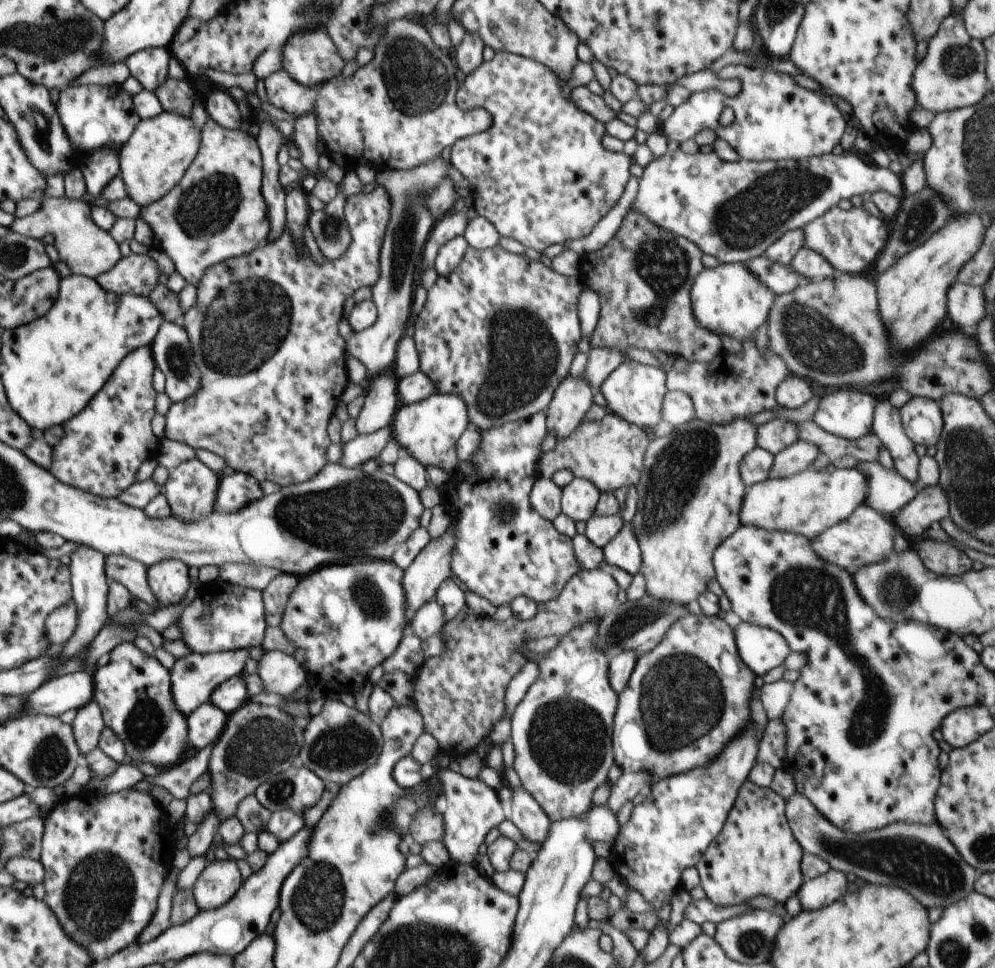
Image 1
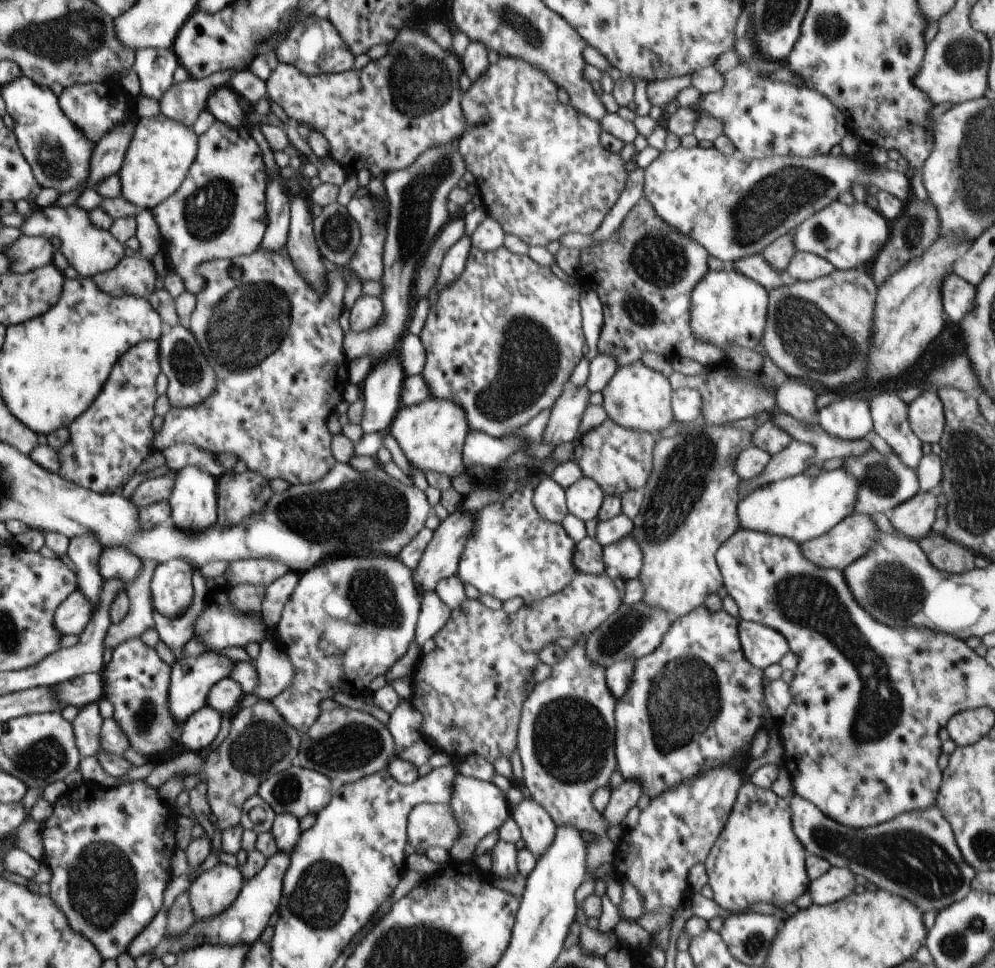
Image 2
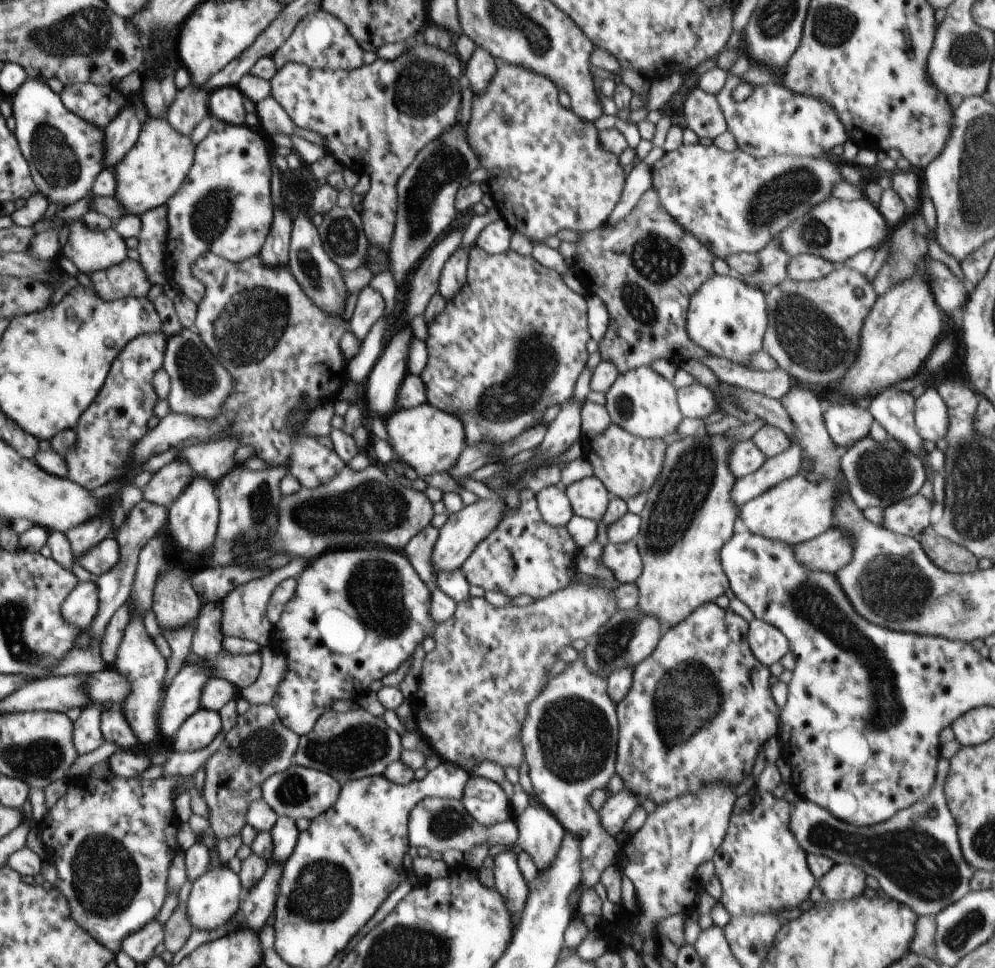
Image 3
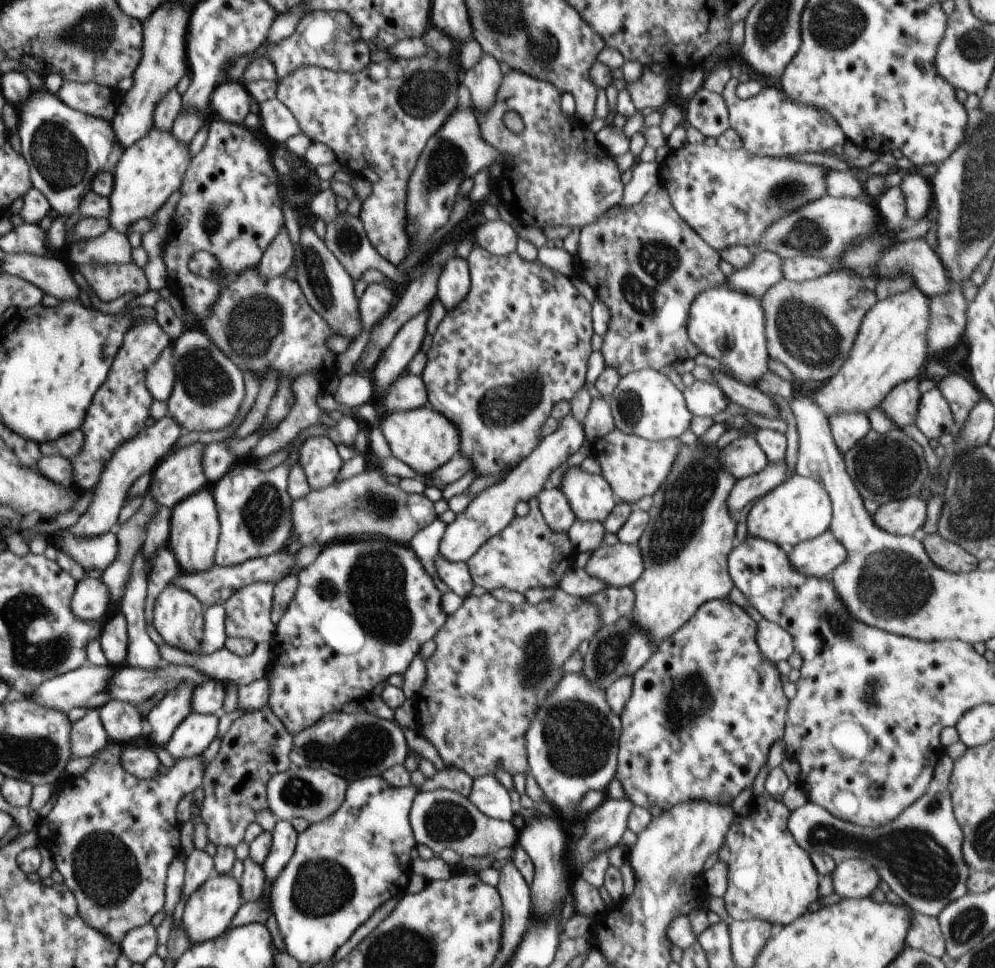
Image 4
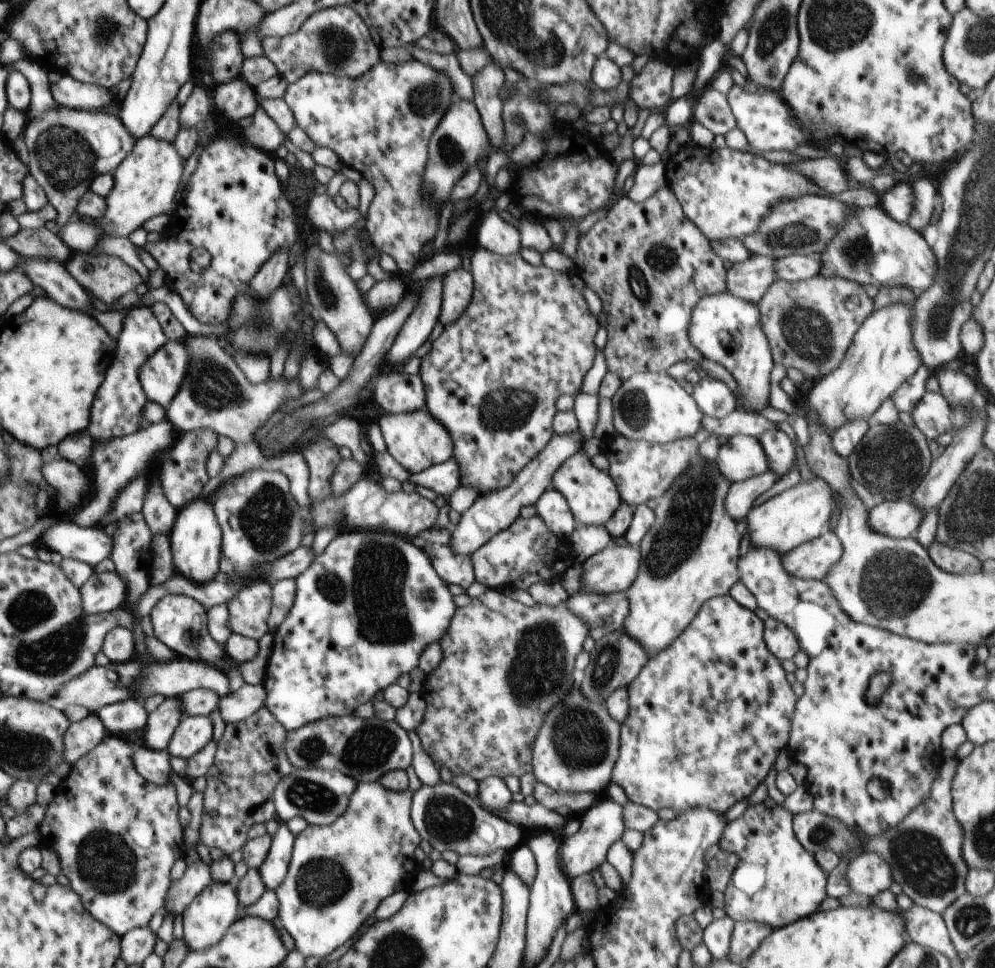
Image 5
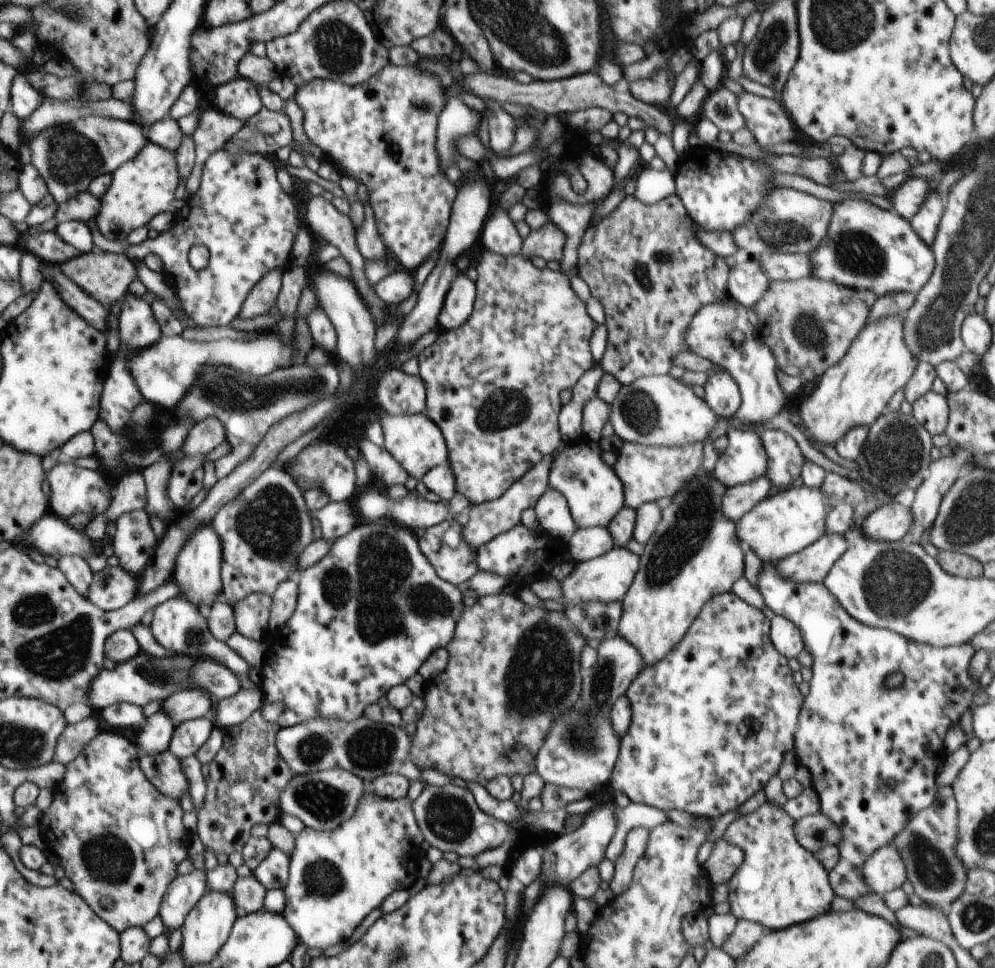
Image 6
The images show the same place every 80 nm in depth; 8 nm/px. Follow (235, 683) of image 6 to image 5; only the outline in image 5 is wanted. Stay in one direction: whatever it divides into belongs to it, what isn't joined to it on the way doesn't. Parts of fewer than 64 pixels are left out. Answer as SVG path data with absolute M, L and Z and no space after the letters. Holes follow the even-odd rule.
M176 658L175 660L154 664L146 664L143 669L143 676L134 683L133 698L141 705L148 696L162 694L162 696L176 697L180 693L185 693L194 689L210 689L219 698L223 698L231 693L228 675L216 665L205 663L204 661L191 661L190 659Z

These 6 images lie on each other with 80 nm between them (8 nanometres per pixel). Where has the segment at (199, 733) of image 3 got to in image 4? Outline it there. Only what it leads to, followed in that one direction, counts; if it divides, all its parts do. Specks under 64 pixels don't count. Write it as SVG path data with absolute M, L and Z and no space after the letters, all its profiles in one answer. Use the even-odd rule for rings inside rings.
M190 713L164 746L174 759L187 759L202 752L218 734L219 715Z

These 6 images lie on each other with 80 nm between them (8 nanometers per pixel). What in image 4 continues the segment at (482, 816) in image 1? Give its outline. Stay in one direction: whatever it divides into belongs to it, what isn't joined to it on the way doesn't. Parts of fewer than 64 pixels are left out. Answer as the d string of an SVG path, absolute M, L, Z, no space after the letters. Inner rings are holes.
M484 775L472 783L468 798L486 816L503 821L517 821L509 790L494 776Z

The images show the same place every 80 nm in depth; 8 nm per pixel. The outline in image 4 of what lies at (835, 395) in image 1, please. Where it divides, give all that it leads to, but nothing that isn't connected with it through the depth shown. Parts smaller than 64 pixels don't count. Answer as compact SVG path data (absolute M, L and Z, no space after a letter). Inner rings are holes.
M841 412L828 418L833 439L838 450L845 455L870 432L867 414Z

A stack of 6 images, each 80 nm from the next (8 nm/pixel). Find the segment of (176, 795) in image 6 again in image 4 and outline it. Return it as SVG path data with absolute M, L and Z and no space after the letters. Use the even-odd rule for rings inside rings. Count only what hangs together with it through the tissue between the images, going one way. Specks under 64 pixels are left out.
M124 747L121 756L122 766L127 773L133 774L139 779L156 778L158 768L160 768L160 760L156 755L156 751L150 748L127 748Z

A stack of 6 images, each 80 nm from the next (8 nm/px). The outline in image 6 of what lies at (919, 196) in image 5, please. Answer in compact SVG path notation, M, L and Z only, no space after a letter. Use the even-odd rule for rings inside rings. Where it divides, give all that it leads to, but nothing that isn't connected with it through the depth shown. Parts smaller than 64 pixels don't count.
M932 190L926 197L921 209L911 218L909 223L916 234L930 247L935 241L942 215L945 211L944 195Z

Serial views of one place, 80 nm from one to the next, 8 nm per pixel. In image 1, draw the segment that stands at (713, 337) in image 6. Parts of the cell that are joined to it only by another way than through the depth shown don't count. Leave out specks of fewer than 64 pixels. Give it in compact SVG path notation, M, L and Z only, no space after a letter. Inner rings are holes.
M721 263L713 269L705 268L695 278L691 305L702 328L742 342L754 338L754 332L766 322L775 296L744 263Z

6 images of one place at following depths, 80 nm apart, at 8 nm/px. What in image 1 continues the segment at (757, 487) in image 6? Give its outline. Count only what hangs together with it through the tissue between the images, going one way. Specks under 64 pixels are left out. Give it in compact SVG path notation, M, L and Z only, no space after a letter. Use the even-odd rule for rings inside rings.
M798 440L774 455L772 466L767 474L770 479L786 478L801 473L818 456L819 448L812 443Z

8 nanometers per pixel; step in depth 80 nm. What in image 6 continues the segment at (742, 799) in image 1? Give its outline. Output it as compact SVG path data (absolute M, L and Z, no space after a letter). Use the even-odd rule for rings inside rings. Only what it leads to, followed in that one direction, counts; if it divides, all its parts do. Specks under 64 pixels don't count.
M766 802L728 826L723 837L743 850L743 861L727 886L731 913L737 919L761 924L766 931L777 931L831 911L830 904L837 894L831 887L829 873L796 840L794 825L795 820L783 807Z

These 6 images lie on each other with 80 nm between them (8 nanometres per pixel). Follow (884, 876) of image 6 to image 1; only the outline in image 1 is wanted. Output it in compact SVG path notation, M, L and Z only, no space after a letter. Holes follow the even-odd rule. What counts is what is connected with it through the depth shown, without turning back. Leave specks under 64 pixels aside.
M832 868L822 876L804 881L796 894L802 904L802 910L830 906L830 902L844 896L844 892L848 890L848 882L845 873Z

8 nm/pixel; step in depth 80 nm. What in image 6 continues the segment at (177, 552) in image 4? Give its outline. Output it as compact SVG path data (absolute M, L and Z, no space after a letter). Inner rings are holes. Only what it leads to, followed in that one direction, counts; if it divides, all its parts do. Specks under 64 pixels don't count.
M212 524L201 525L187 539L186 546L179 551L172 580L176 581L180 595L186 597L198 610L210 610L211 606L221 599L223 582L221 579L222 545L214 532Z

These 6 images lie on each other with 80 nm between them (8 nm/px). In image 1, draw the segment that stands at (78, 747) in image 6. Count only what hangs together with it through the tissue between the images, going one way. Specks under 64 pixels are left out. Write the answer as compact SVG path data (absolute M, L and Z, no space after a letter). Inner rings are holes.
M94 700L77 710L71 727L82 755L87 755L92 752L92 749L98 747L99 738L105 726L100 705Z

